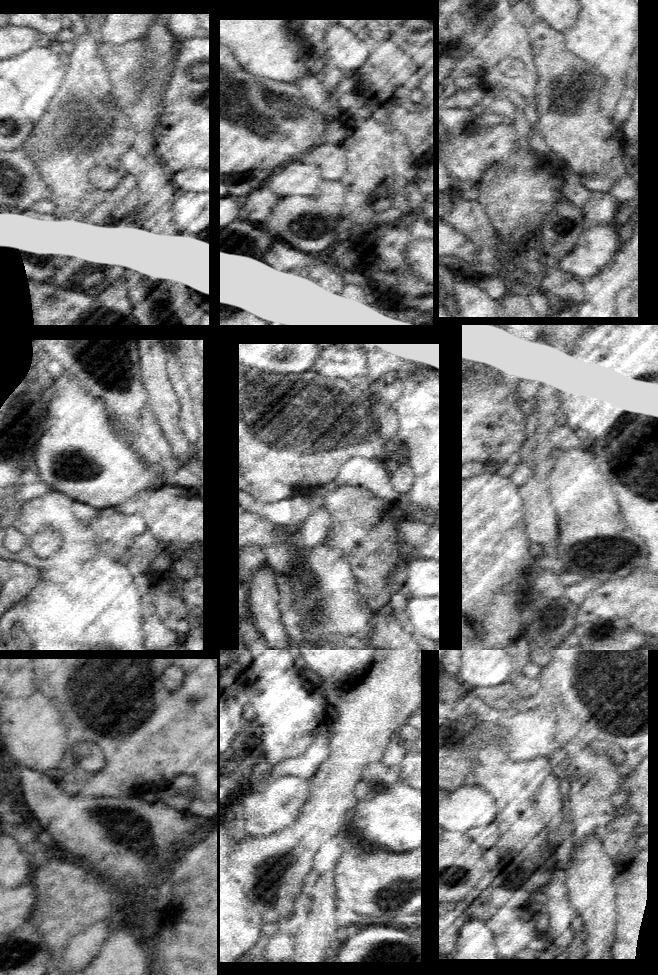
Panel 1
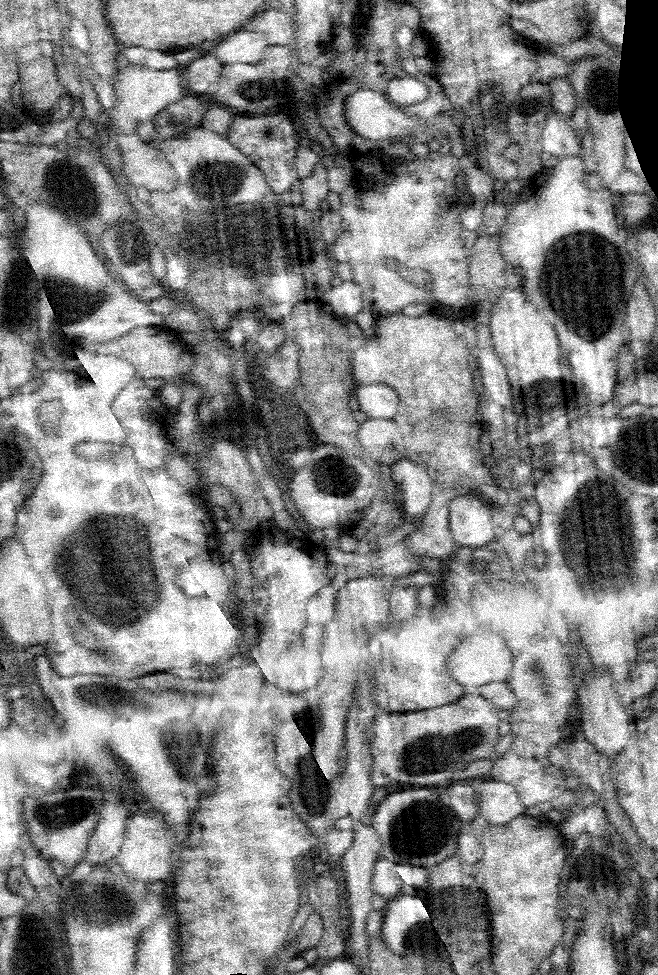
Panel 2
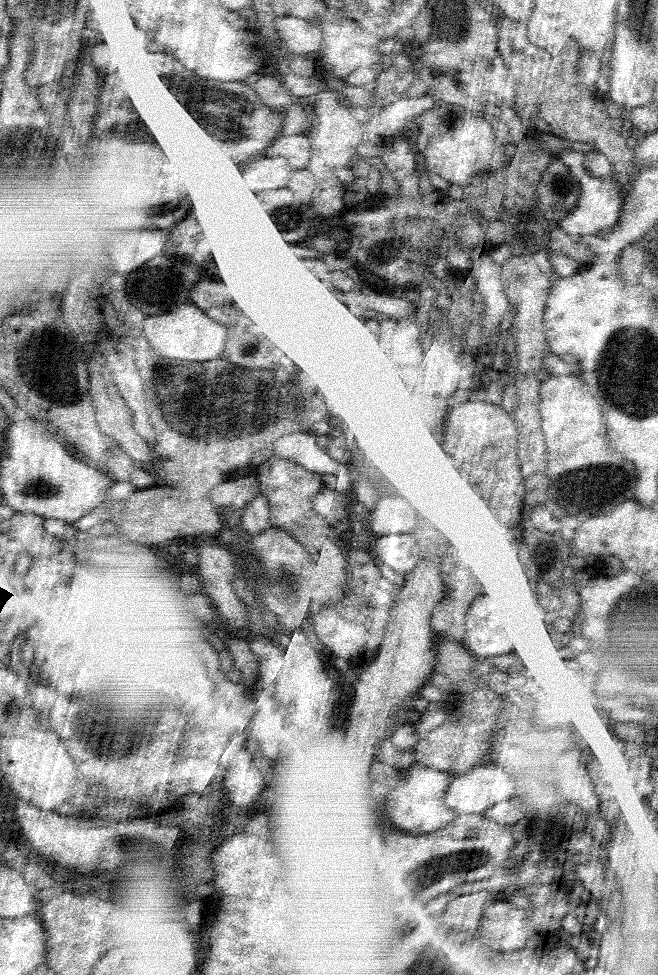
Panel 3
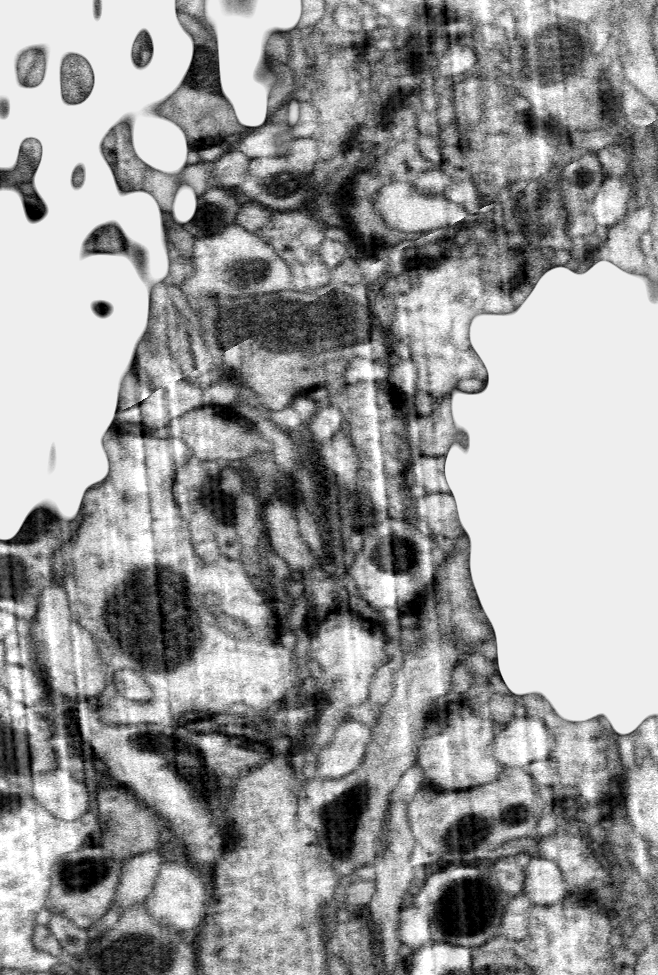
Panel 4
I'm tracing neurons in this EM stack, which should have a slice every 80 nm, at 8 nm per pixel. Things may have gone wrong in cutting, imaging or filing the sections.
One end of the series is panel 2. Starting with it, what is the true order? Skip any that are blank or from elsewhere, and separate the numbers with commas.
2, 4, 1, 3

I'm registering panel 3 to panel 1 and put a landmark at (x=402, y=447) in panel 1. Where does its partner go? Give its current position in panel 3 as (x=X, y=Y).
(x=331, y=422)

